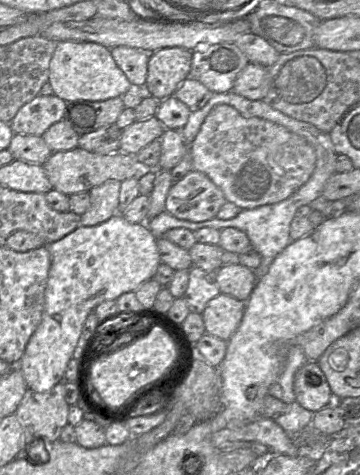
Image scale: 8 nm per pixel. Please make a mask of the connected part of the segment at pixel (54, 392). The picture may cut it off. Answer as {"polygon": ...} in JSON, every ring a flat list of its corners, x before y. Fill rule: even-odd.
{"polygon":[[59,382,44,393,27,389,20,401,15,415,22,426,21,450,18,458,26,458,27,446,36,438,45,438,49,441,59,439,62,429,68,424,68,403,64,398,64,382]]}

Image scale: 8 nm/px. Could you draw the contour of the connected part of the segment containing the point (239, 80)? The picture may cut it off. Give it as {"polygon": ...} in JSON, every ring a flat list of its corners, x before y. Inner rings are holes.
{"polygon":[[248,63,238,74,231,91,250,100,263,100,268,92,267,68]]}

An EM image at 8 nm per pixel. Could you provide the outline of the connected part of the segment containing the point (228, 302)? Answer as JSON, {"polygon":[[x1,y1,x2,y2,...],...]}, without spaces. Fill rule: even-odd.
{"polygon":[[222,293,211,299,201,313,206,333,227,342,241,322,244,305]]}

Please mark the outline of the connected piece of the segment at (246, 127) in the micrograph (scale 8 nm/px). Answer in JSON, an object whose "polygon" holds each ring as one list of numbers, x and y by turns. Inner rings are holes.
{"polygon":[[227,104,212,108,189,145,189,154,192,170,206,174,222,190,226,201,234,203,241,210,287,199,310,178,316,165,315,150,305,138,272,121,244,117]]}

